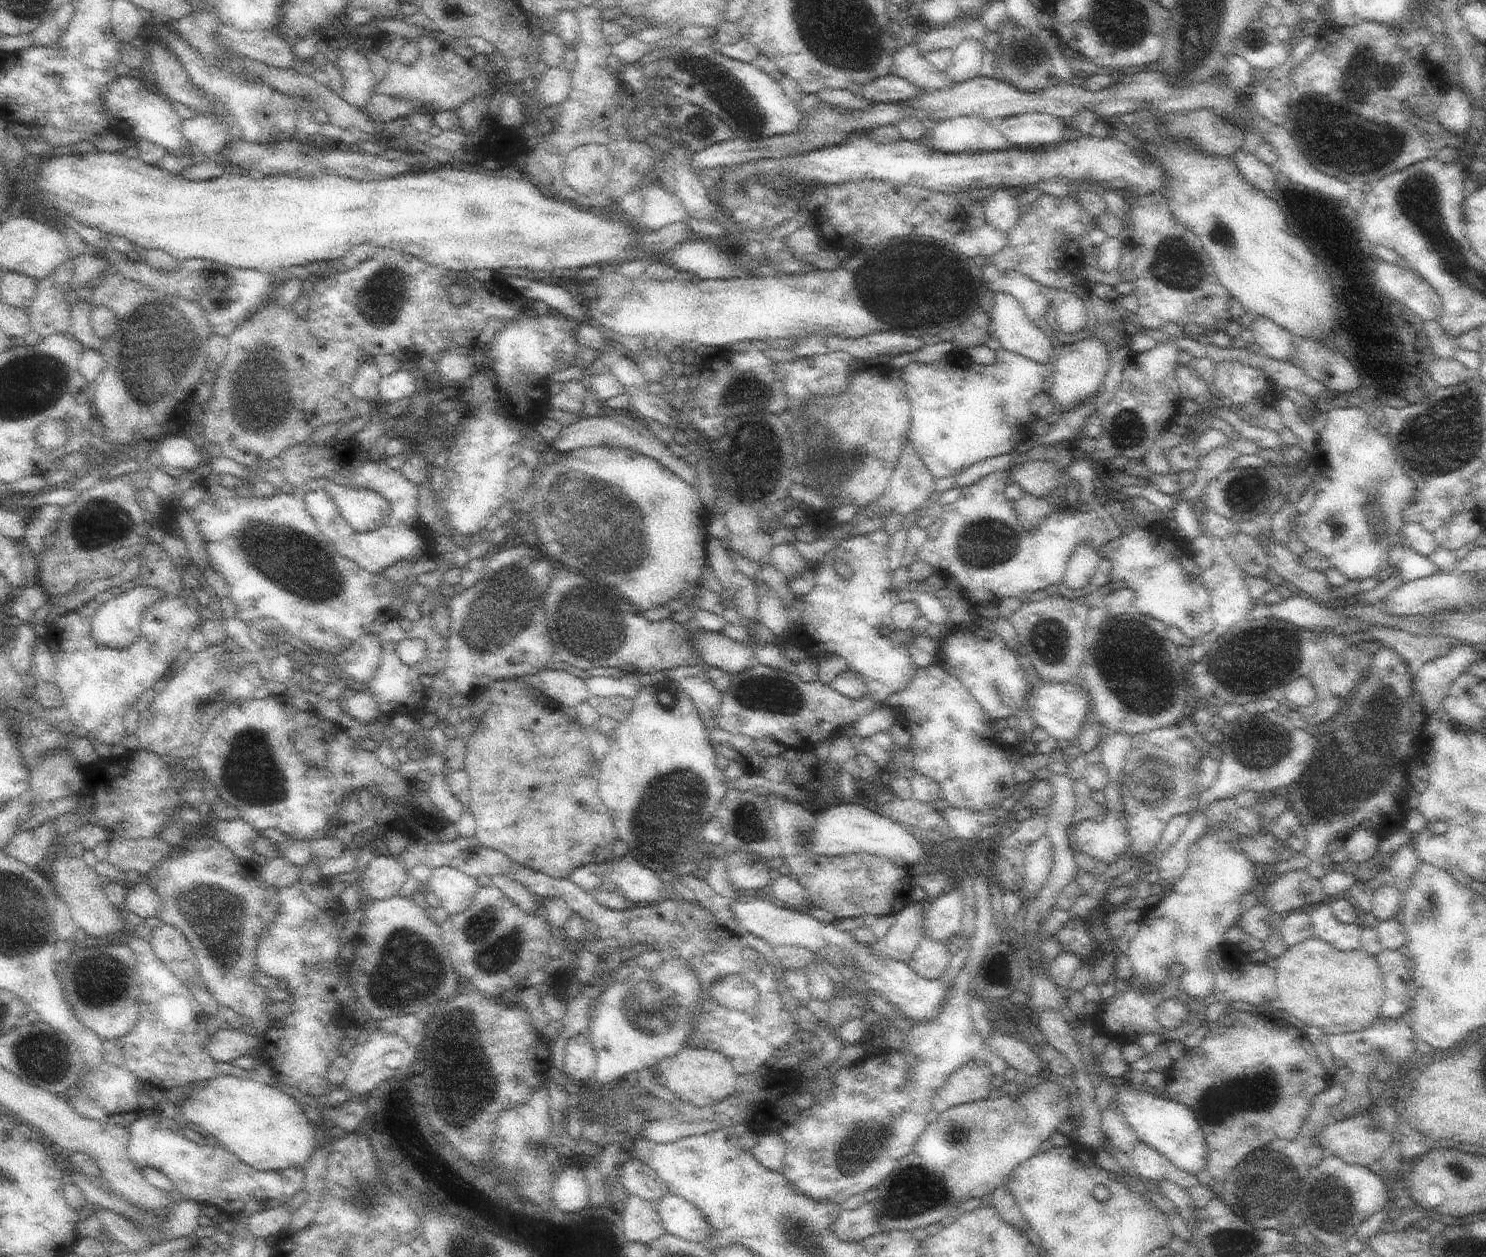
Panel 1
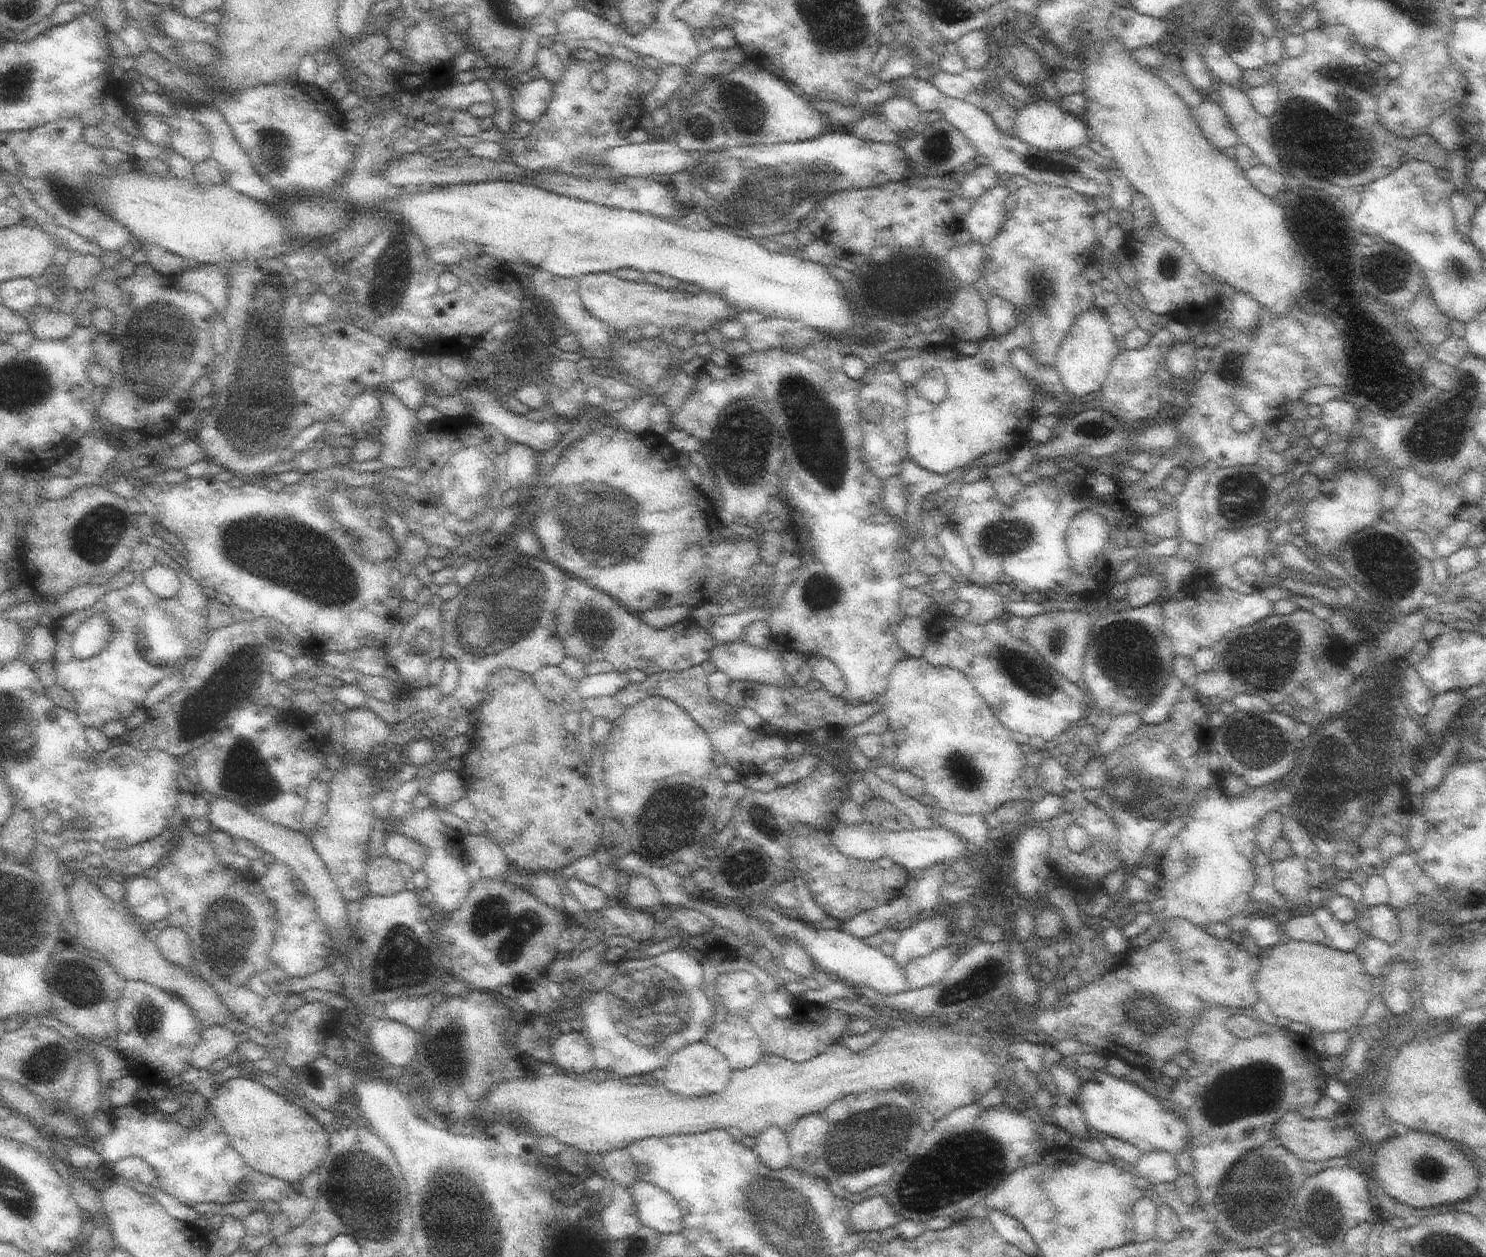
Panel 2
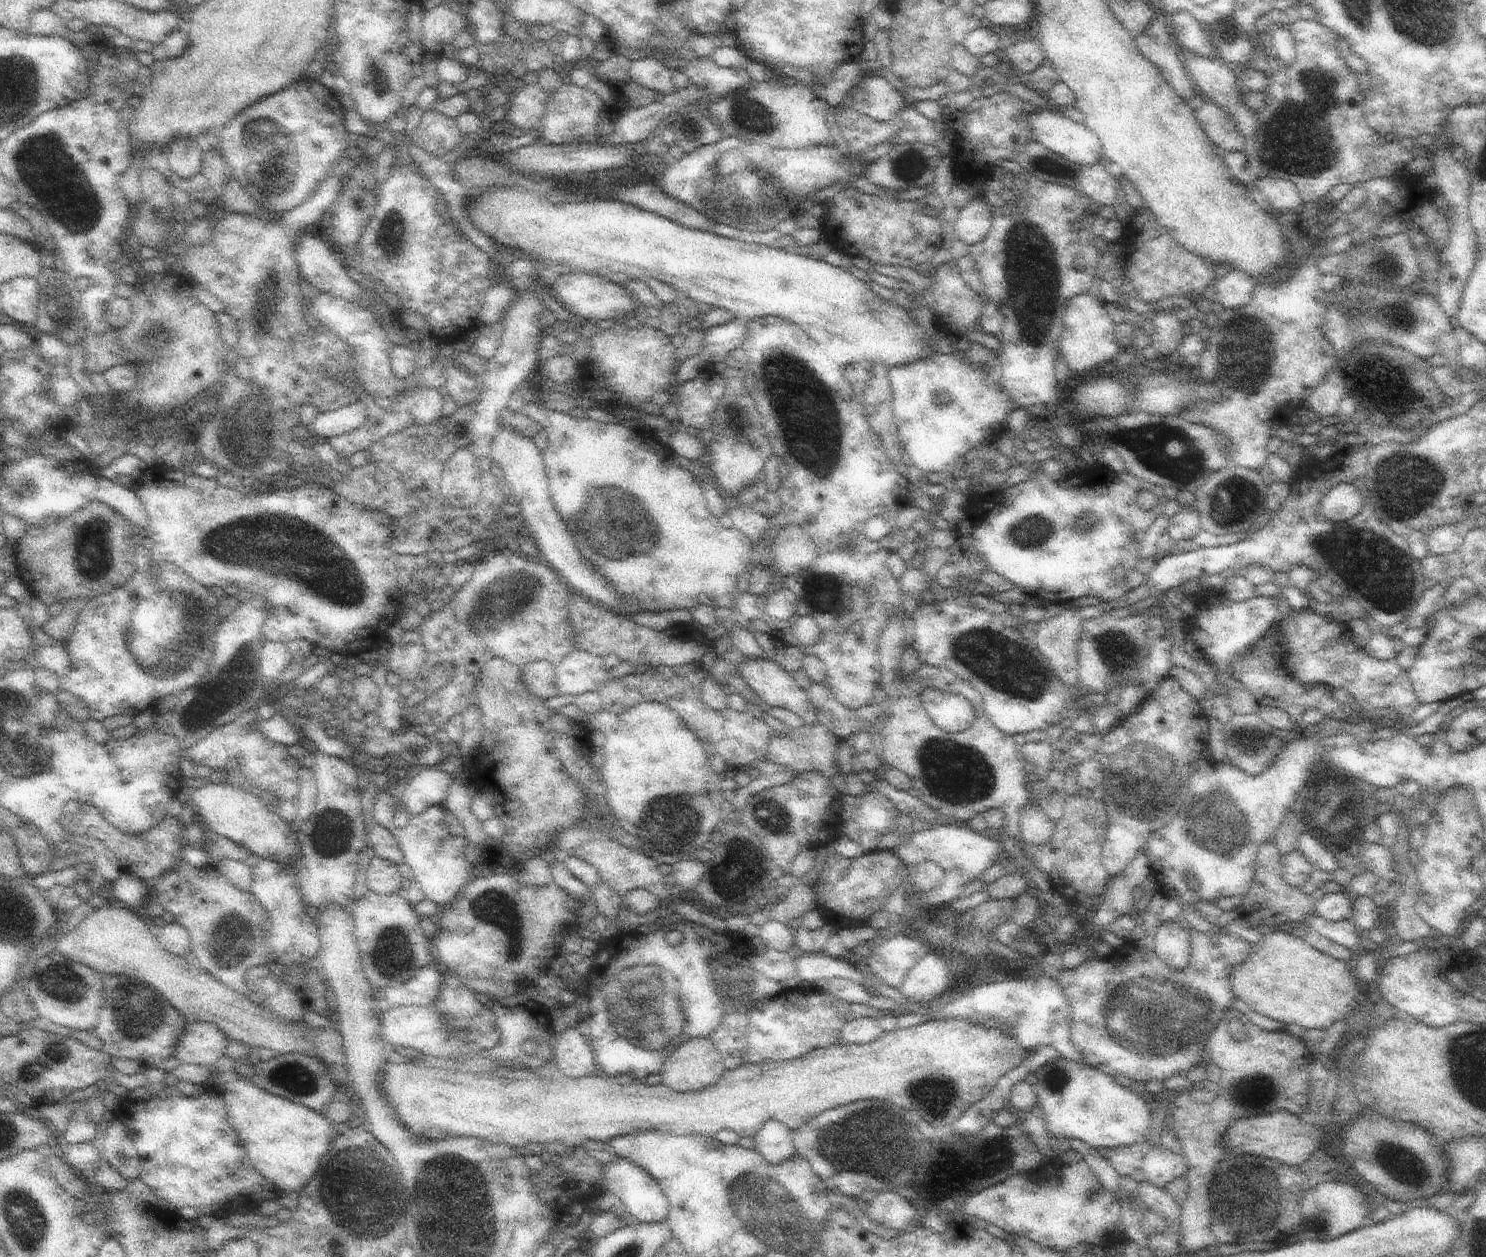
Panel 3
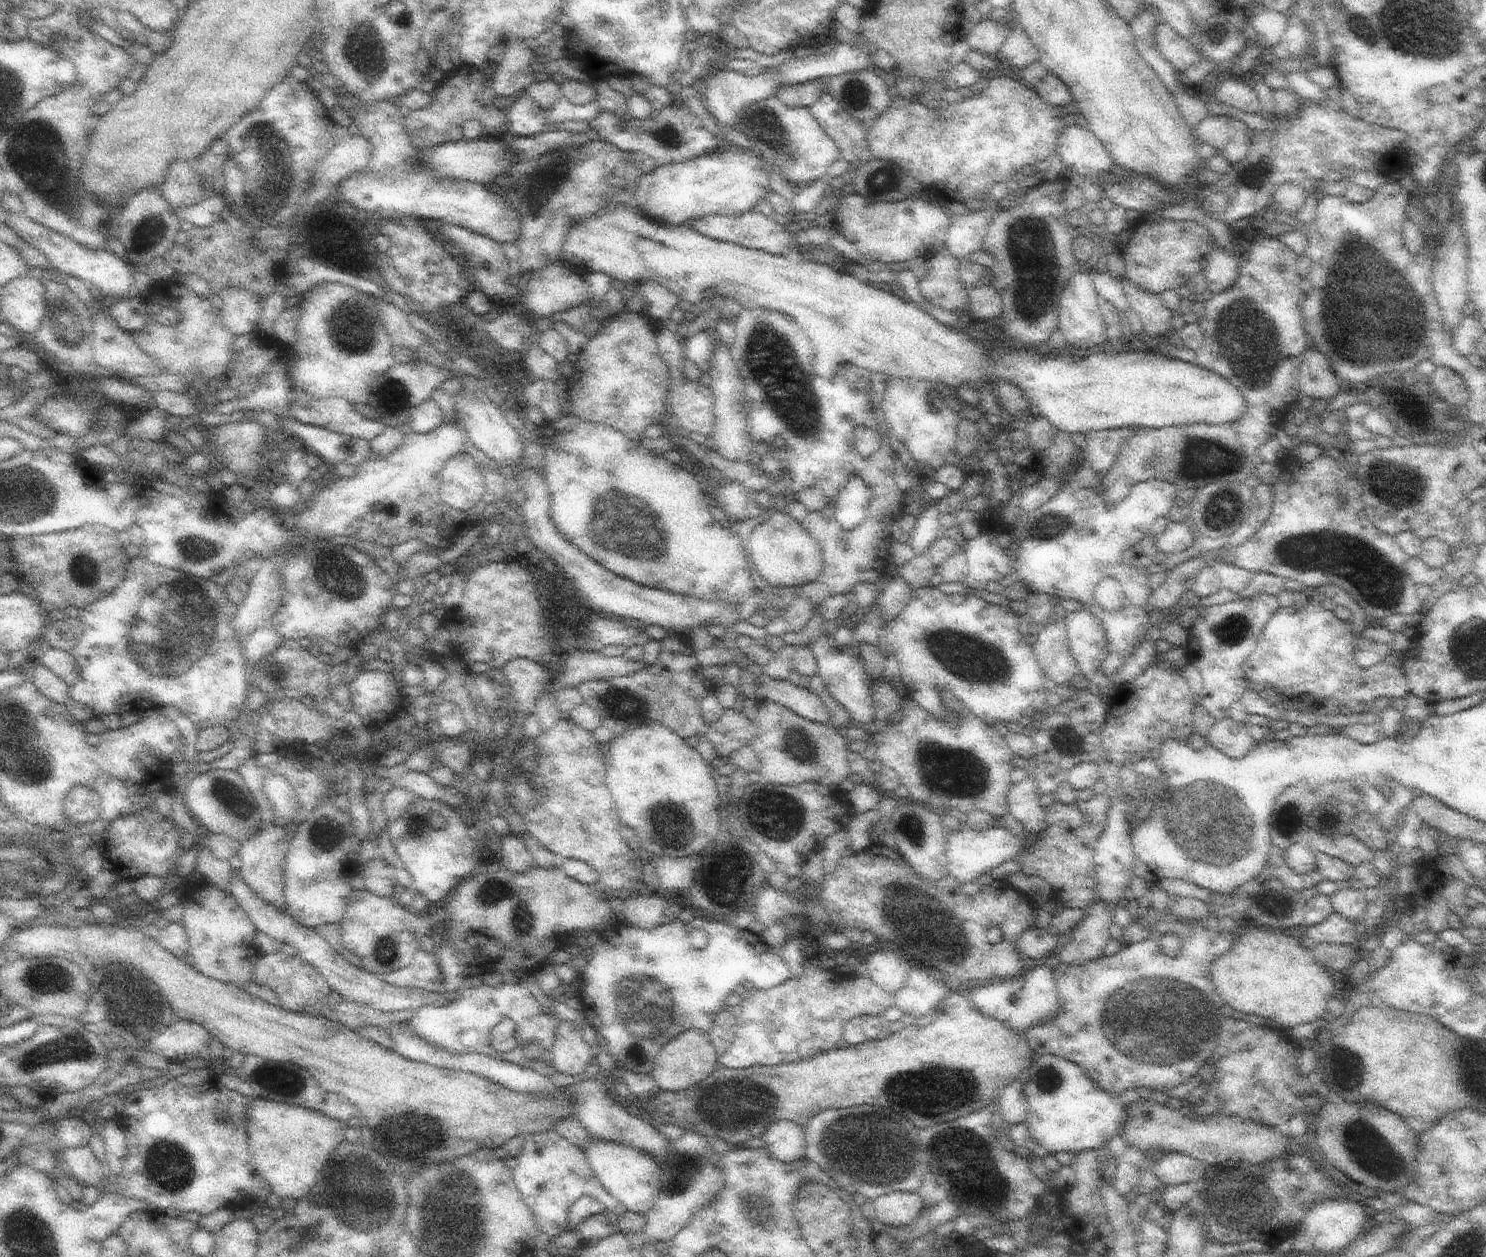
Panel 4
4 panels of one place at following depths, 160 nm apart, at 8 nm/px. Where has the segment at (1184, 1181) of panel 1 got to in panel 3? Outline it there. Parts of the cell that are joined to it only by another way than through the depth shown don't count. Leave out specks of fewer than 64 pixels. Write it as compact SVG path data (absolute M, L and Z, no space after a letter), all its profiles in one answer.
M1156 1140L1148 1150L1145 1150L1141 1168L1148 1182L1165 1188L1169 1182L1185 1176L1188 1165L1183 1154L1178 1155L1166 1149L1159 1140Z

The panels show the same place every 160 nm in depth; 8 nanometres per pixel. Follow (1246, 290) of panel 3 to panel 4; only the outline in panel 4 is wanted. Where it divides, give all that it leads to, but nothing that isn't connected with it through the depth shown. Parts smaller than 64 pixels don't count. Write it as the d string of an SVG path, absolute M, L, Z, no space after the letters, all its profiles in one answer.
M1216 248L1207 255L1205 277L1207 288L1211 293L1219 293L1231 289L1237 284L1241 275L1241 266L1234 256Z

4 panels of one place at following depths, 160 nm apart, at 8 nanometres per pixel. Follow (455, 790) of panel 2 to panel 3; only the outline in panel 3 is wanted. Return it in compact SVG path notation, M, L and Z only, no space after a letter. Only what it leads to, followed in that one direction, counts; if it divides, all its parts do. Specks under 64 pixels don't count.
M437 767L418 769L406 784L402 795L397 798L411 812L411 816L422 814L432 805L442 805L445 802L454 777Z

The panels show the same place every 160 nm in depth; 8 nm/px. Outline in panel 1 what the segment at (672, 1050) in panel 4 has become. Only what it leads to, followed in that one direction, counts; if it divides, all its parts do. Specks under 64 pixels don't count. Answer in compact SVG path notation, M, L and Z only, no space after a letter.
M684 1045L671 1059L671 1067L662 1082L682 1101L697 1107L711 1107L726 1100L737 1087L739 1074L718 1051Z

